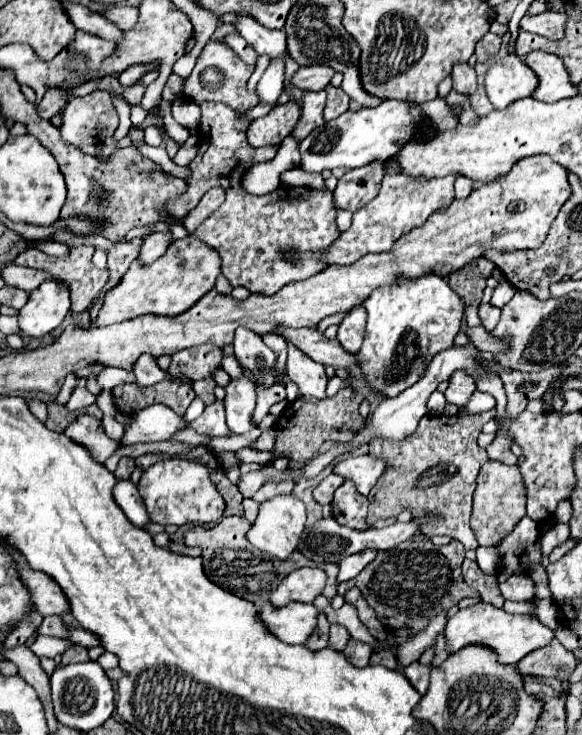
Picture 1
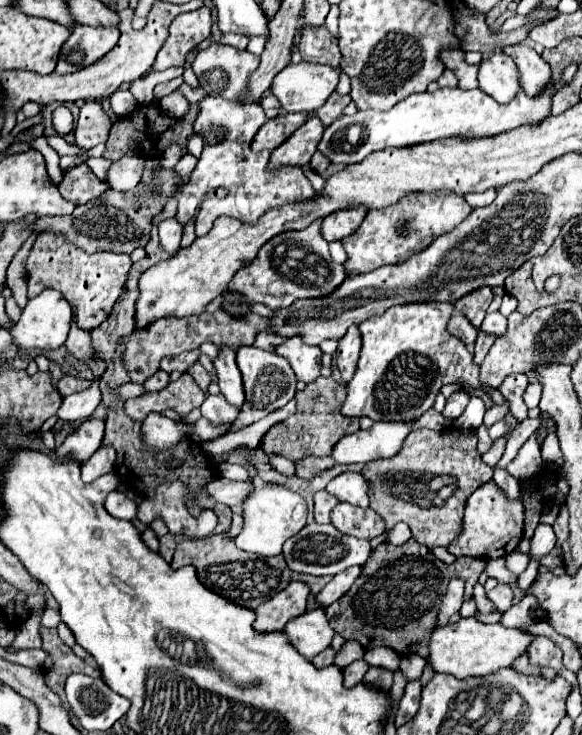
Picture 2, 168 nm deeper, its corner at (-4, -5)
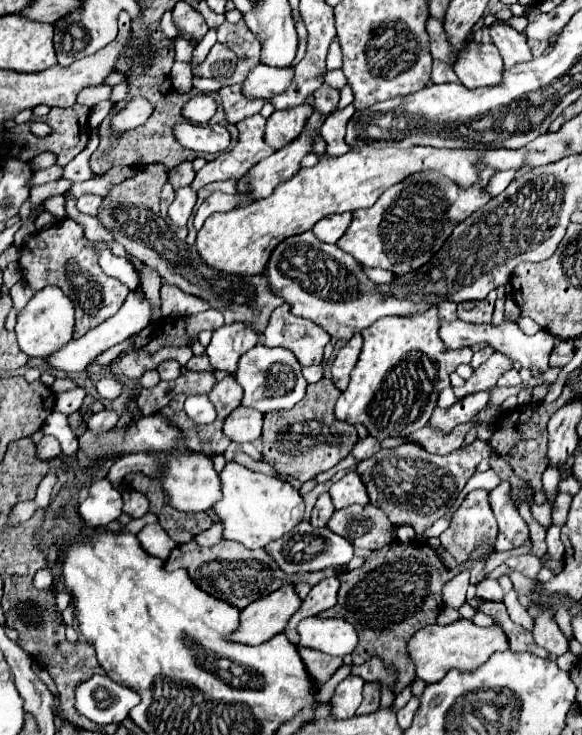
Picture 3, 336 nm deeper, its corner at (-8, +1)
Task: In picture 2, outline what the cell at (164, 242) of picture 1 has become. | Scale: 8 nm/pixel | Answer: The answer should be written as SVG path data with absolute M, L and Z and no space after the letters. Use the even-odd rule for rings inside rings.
M169 218L169 220L163 220L159 224L159 240L161 240L161 248L167 252L167 254L175 254L179 244L181 244L181 232L183 232L183 226L175 220L175 218Z

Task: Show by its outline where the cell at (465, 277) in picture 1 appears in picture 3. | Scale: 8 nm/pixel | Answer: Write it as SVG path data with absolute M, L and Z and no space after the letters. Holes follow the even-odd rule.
M491 292L481 302L475 302L475 300L461 302L457 308L457 316L465 322L471 322L471 324L489 324L491 314L493 314L493 306L495 306L495 292Z

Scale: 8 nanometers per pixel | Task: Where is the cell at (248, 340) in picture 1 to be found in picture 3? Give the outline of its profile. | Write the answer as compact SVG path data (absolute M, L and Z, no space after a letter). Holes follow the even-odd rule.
M257 344L255 348L251 348L241 356L235 372L235 380L245 392L241 404L251 406L263 414L293 408L305 396L305 388L307 388L307 382L301 376L301 366L295 354L285 348L267 348L263 344Z

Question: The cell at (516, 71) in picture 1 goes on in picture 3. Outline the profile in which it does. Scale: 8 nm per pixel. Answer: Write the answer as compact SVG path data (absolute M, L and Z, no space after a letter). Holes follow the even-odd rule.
M469 40L453 64L459 82L467 88L497 86L501 82L503 60L493 44L481 44Z

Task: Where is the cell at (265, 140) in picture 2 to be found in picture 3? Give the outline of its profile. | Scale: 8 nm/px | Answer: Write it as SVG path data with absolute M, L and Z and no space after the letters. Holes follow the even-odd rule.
M301 104L295 108L287 108L287 110L275 110L267 120L265 142L271 148L281 150L283 146L293 142L301 134L311 112L313 112L311 104Z

